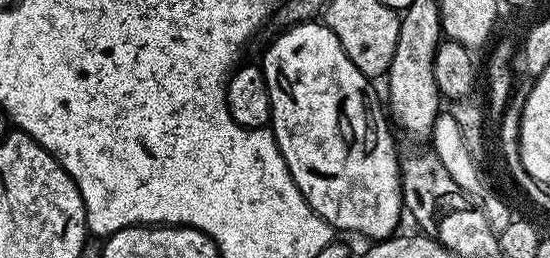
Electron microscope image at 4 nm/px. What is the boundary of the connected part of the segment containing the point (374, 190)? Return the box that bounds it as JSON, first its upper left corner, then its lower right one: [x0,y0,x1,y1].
[262,22,404,241]

